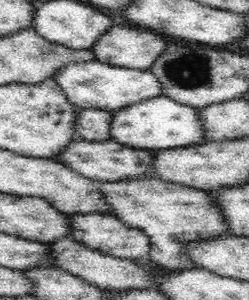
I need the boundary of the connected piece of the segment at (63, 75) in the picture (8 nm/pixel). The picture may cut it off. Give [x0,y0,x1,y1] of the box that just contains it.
[52,60,164,111]

